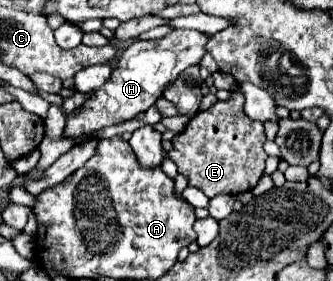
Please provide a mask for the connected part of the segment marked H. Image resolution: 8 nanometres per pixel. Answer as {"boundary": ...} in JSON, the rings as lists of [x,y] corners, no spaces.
{"boundary":[[[174,29],[166,37],[150,39],[150,41],[134,41],[128,45],[116,61],[112,69],[112,77],[100,87],[88,93],[88,99],[66,115],[64,125],[64,139],[72,139],[74,145],[82,145],[88,139],[96,137],[102,129],[110,125],[118,125],[124,121],[134,119],[140,113],[146,113],[164,93],[164,89],[176,81],[176,77],[192,67],[198,65],[200,59],[206,55],[206,41],[210,35],[190,29]]]}

